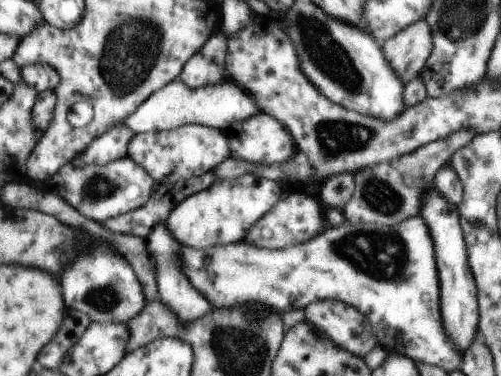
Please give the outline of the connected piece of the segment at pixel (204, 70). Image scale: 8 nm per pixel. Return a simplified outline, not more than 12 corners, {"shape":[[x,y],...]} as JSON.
{"shape":[[214,33],[184,65],[197,89],[226,79],[226,35]]}

